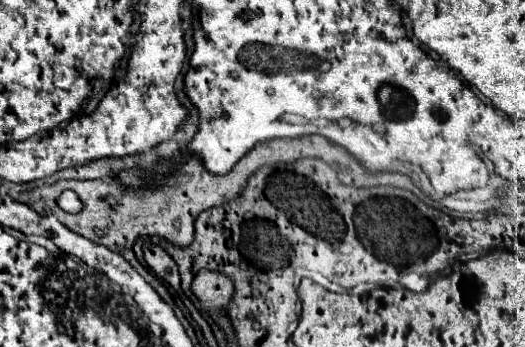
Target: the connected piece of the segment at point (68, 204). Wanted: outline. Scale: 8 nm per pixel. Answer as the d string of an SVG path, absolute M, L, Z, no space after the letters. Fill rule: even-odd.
M64 191L58 199L58 205L66 211L66 213L76 214L77 211L80 213L82 211L82 201L78 205L78 195L74 195L72 191ZM75 205L78 205L78 210L75 210Z

